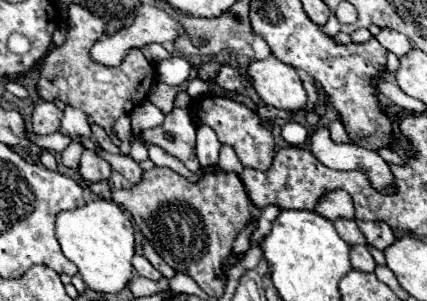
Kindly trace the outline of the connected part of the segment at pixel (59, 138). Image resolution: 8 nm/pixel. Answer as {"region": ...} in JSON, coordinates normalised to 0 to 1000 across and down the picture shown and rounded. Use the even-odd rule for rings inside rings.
{"region":[[[66,439],[66,458],[80,478],[89,478],[94,492],[117,492],[117,498],[131,498],[131,505],[145,505],[169,472],[169,458],[155,452],[155,445],[145,445],[145,439],[126,439],[117,452],[84,452],[84,445]]]}

